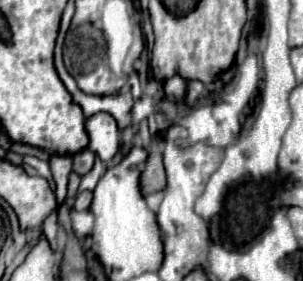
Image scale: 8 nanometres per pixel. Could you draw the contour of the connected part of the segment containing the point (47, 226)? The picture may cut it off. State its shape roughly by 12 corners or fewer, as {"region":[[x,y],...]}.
{"region":[[53,212],[43,223],[43,232],[56,251],[57,213]]}

